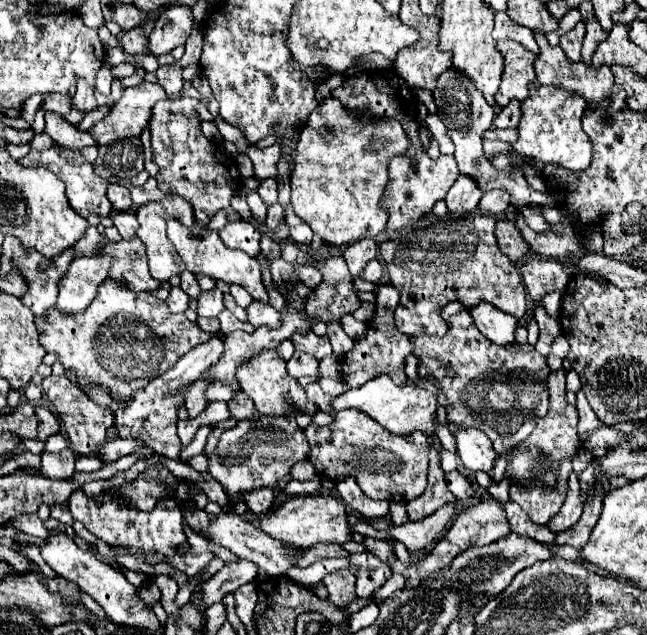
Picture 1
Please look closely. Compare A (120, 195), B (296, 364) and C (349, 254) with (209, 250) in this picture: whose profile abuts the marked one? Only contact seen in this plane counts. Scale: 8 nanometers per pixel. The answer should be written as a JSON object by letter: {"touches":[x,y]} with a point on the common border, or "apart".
{"A":"apart","B":"apart","C":"apart"}

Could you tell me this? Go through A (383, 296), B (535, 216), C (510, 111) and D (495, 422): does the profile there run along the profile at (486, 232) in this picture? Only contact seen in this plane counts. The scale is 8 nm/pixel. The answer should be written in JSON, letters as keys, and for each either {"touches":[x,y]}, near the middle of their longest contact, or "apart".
{"A":{"touches":[396,289]},"B":"apart","C":"apart","D":{"touches":[444,319]}}

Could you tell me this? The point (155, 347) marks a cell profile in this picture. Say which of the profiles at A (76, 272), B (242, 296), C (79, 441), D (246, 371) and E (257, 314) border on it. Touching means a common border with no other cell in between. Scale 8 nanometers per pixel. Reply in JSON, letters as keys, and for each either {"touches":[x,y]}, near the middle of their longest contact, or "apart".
{"A":{"touches":[88,304]},"B":"apart","C":{"touches":[79,387]},"D":"apart","E":"apart"}

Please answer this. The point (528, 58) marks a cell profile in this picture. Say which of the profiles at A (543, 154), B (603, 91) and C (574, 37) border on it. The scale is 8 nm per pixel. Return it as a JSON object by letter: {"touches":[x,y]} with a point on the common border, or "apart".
{"A":{"touches":[528,94]},"B":{"touches":[533,68]},"C":"apart"}

